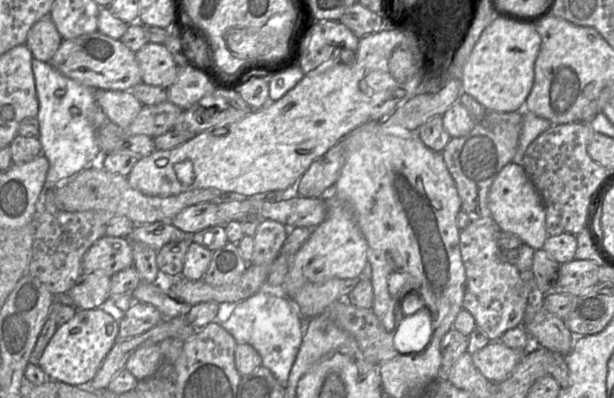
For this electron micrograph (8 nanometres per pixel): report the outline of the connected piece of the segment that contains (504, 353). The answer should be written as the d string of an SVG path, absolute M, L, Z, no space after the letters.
M500 340L472 354L477 370L489 381L504 381L518 366L527 351L518 351L504 345Z

